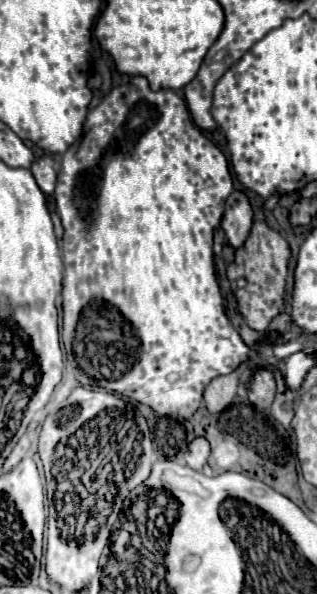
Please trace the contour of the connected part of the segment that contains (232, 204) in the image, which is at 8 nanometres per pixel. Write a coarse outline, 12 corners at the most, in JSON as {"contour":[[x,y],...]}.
{"contour":[[243,192],[225,204],[221,228],[237,250],[251,230],[253,210]]}

